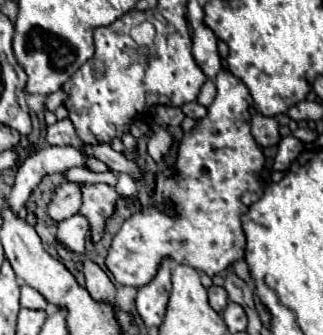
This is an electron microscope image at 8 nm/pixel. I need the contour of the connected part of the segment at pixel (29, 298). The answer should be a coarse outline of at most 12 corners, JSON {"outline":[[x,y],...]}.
{"outline":[[22,283],[20,305],[48,311],[44,297]]}

